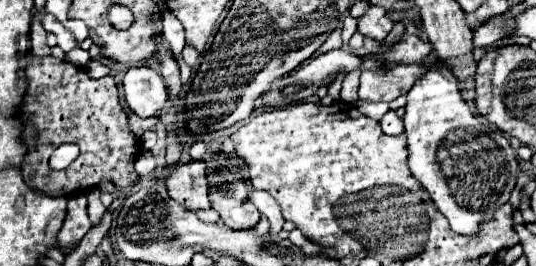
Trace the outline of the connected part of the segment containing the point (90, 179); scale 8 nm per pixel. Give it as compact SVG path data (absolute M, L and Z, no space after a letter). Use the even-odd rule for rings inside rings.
M32 53L28 55L26 77L28 77L28 95L24 97L20 117L26 125L30 125L30 121L32 121L32 125L38 131L36 145L30 147L28 155L24 157L24 165L22 165L24 181L30 187L36 187L38 191L42 191L46 195L66 195L68 197L68 195L80 195L80 193L90 191L92 187L98 185L98 181L102 177L108 177L120 189L134 185L138 181L138 173L134 171L134 159L138 155L138 139L128 129L128 115L120 107L118 89L116 89L116 83L112 77L102 77L102 79L94 81L78 65L72 65L68 61L58 61L52 55L44 57L44 59L34 57ZM62 143L76 143L80 147L80 155L68 169L52 171L48 167L48 159L50 159L52 151L56 147L60 147Z

